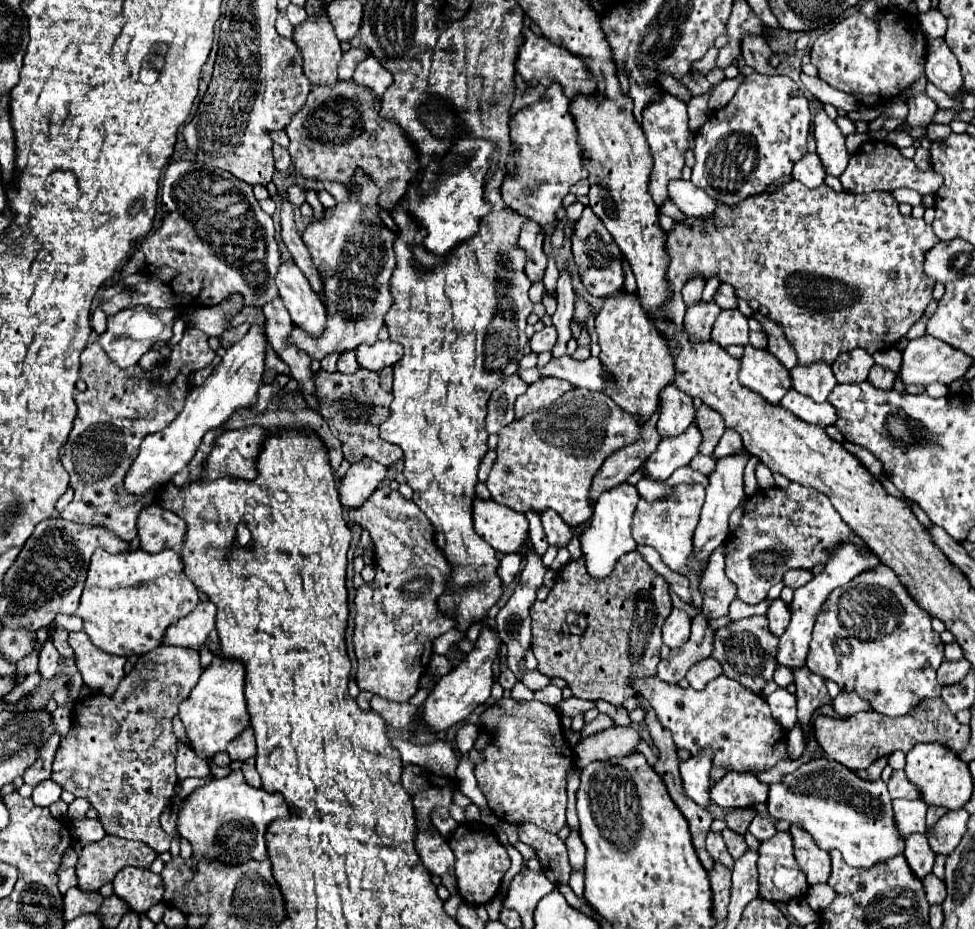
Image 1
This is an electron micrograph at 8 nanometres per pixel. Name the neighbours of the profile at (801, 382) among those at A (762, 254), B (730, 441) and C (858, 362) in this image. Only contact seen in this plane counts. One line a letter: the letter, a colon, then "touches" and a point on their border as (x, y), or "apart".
A: touches (815, 363)
B: apart
C: touches (833, 373)

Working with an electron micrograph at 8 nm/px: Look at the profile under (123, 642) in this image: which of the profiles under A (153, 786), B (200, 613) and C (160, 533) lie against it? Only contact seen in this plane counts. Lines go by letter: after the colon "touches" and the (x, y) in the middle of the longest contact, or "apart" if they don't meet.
A: touches (151, 650)
B: touches (177, 620)
C: touches (158, 551)

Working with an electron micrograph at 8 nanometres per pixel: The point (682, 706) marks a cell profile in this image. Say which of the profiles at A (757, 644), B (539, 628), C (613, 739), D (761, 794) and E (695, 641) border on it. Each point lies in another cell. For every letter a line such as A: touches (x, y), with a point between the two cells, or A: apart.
A: touches (741, 683)
B: touches (638, 679)
C: apart
D: touches (741, 773)
E: touches (665, 681)

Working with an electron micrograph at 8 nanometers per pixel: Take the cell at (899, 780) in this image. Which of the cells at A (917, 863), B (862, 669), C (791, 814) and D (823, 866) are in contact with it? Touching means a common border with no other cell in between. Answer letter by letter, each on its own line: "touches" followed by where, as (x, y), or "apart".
A: apart
B: apart
C: touches (888, 791)
D: apart

